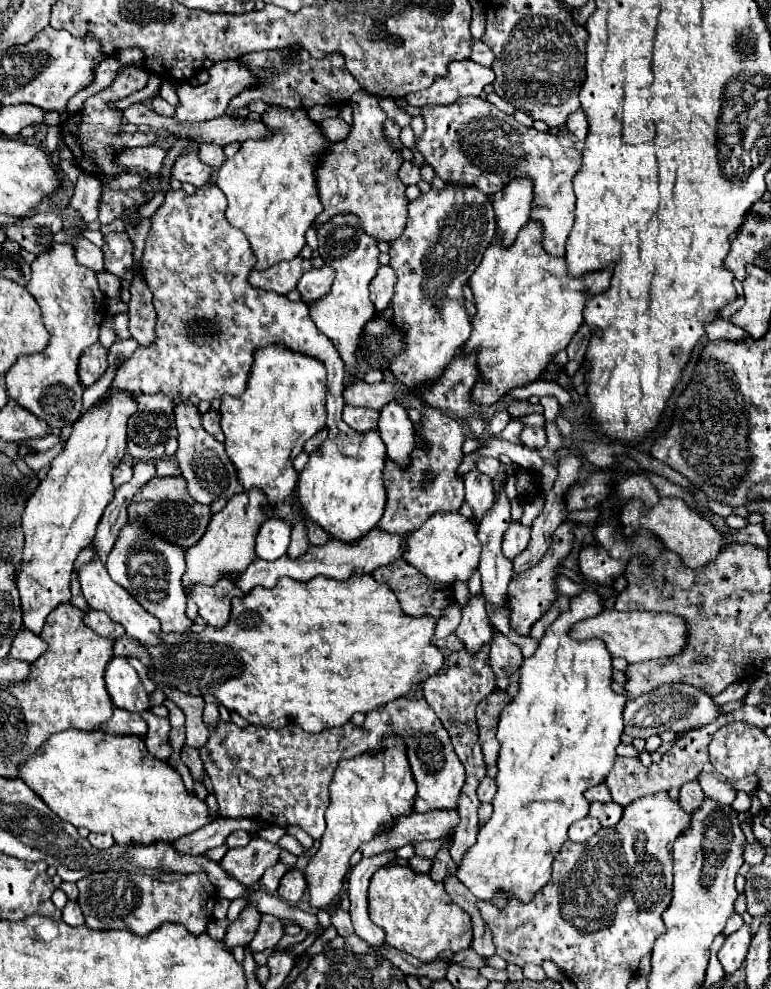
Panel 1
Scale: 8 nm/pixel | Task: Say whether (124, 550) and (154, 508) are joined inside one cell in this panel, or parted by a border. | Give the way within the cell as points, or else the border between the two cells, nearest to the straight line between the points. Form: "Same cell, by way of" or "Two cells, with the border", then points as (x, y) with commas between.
Two cells, with the border (127, 523), (141, 522), (150, 534), (185, 549)

